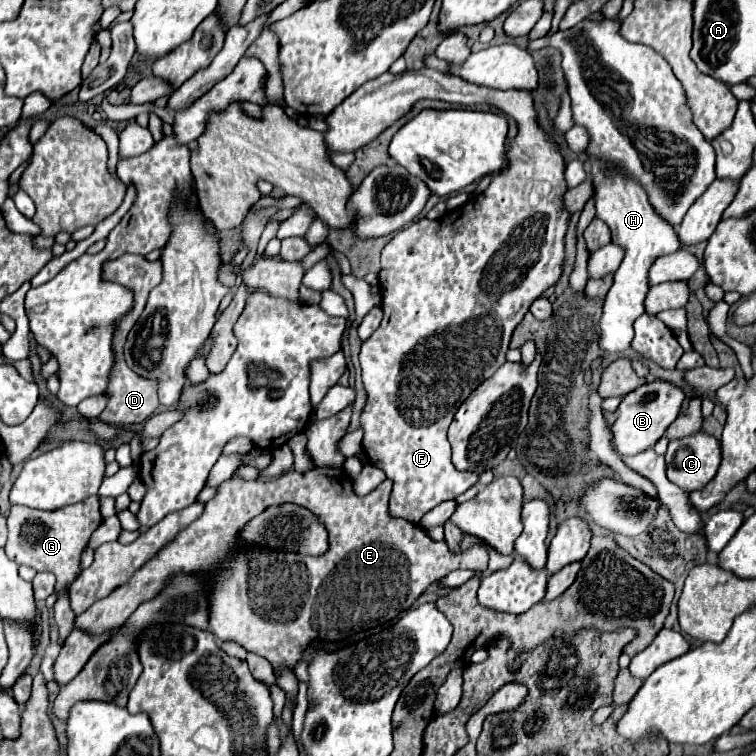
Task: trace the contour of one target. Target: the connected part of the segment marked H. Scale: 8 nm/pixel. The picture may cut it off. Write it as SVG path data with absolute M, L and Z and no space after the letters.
M590 155L590 173L596 189L596 217L608 223L612 229L612 241L626 249L624 261L614 275L614 285L610 287L604 303L604 313L600 319L600 347L610 353L626 351L634 337L634 321L644 313L644 297L648 293L648 267L656 255L666 255L680 249L676 229L662 219L648 201L648 195L640 181L630 177L624 169L612 161Z

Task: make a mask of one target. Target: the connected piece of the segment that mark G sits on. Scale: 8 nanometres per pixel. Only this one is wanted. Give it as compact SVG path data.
M92 495L84 501L66 505L64 509L56 511L40 511L40 509L28 509L24 505L12 505L8 515L8 543L4 547L6 555L20 563L34 567L36 571L50 571L56 575L56 589L60 591L60 597L54 605L54 619L58 625L58 645L64 645L66 637L74 629L74 611L68 603L68 587L80 573L80 555L88 545L90 535L96 531L96 527L102 523L100 511L98 511L98 495Z

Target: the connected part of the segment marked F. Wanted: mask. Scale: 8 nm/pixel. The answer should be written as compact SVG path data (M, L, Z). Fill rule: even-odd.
M436 69L406 71L402 75L384 73L356 89L326 117L330 129L324 133L324 139L330 153L356 151L370 143L404 117L420 99L438 99L458 105L494 105L518 123L518 135L510 141L508 171L496 175L484 193L440 219L430 221L424 217L414 221L396 233L382 251L382 269L378 277L384 319L378 331L362 343L360 351L362 381L368 391L368 403L360 419L364 429L362 445L368 461L382 469L394 483L388 505L390 517L410 523L420 523L438 503L456 499L478 481L478 474L456 471L452 465L450 443L446 439L448 425L462 401L506 363L506 349L512 333L528 313L532 301L560 279L564 267L564 237L570 219L564 207L564 157L558 143L538 125L534 99L526 91L496 91L454 75L444 75Z

